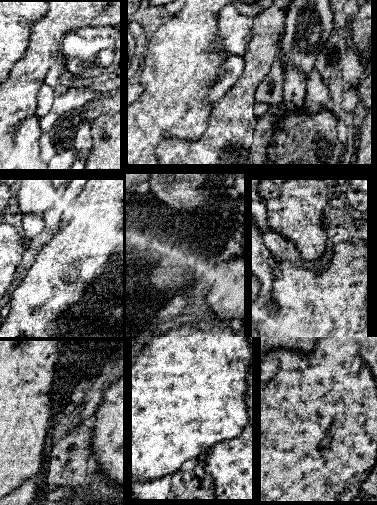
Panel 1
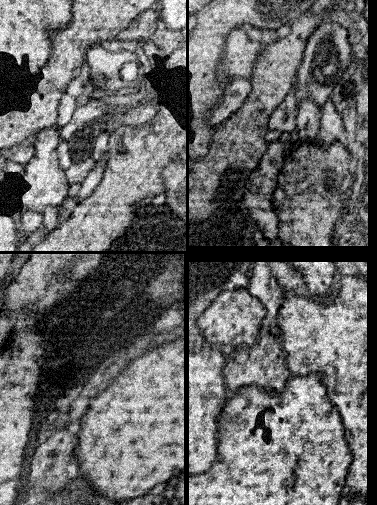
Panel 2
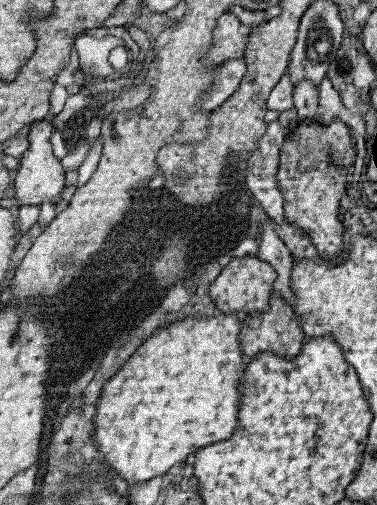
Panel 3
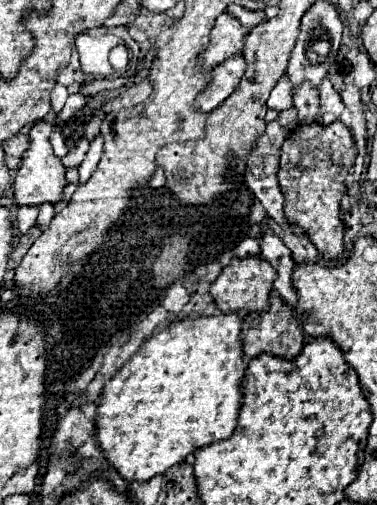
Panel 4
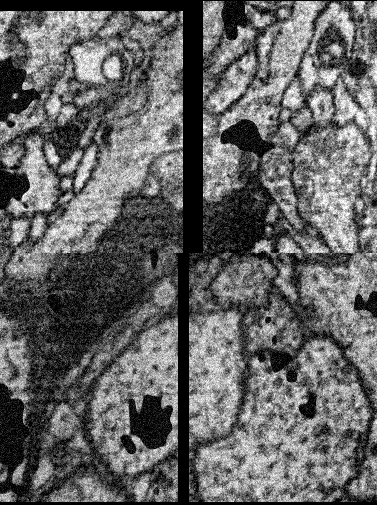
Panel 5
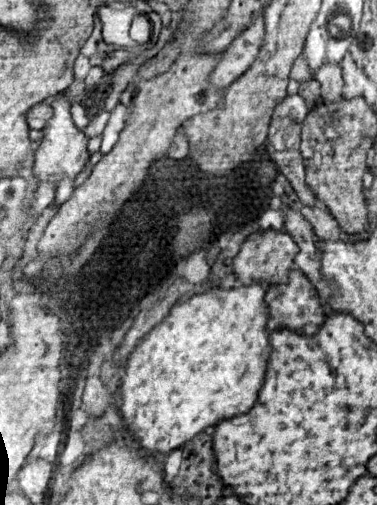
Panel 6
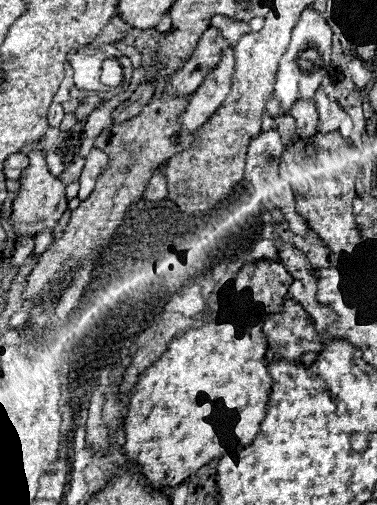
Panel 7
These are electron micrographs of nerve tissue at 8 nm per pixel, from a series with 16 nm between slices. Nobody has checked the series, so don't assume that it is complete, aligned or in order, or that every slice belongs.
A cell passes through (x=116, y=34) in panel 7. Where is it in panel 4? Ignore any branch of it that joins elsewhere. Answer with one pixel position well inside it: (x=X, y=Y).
(x=127, y=13)

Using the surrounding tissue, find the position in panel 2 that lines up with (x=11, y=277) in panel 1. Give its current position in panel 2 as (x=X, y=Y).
(x=5, y=272)

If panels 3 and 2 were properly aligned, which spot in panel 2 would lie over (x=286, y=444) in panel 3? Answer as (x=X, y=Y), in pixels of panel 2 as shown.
(x=264, y=480)

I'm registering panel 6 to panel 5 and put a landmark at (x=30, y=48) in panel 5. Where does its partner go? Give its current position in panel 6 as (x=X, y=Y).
(x=57, y=11)

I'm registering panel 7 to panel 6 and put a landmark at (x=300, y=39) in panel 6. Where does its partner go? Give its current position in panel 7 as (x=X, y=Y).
(x=272, y=75)

